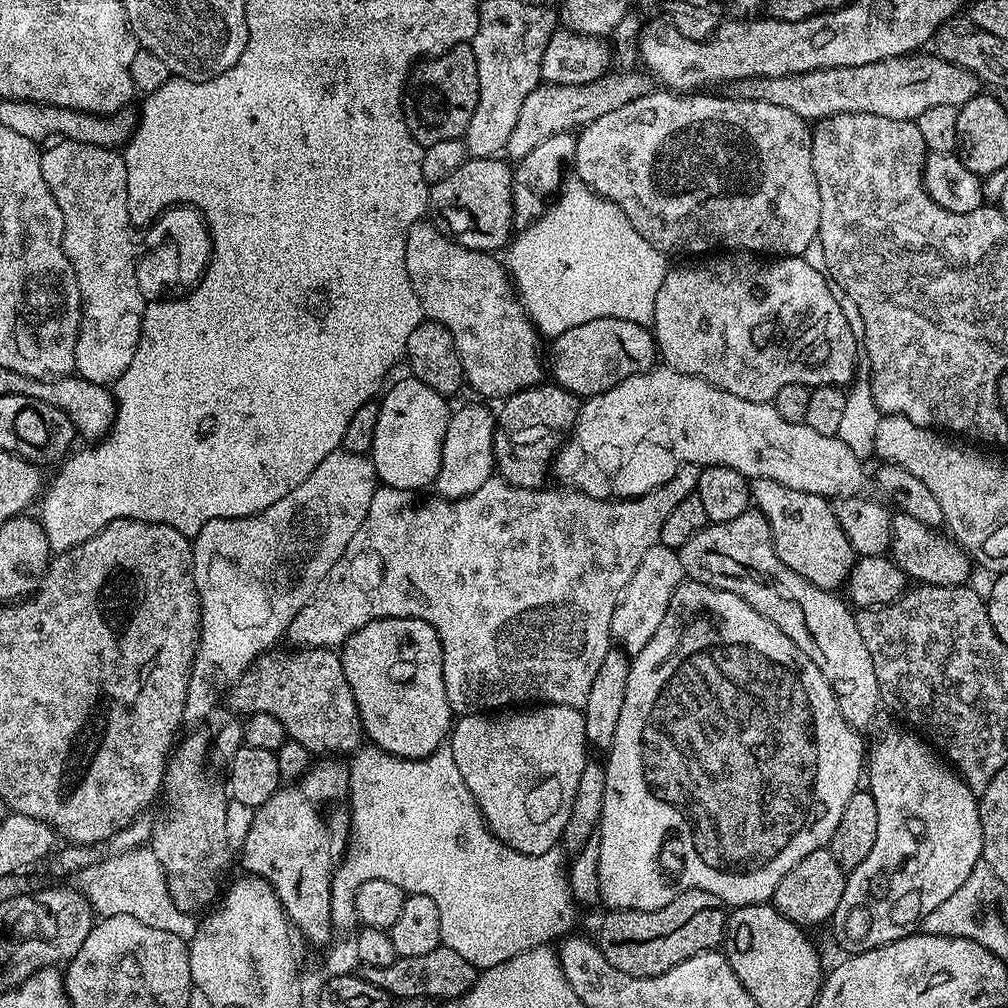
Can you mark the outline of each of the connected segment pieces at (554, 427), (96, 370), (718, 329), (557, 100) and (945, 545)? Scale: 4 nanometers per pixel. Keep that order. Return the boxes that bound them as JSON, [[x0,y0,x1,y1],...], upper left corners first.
[[494,382,581,488],[40,140,145,386],[650,250,858,402],[506,70,654,162],[890,511,974,586]]

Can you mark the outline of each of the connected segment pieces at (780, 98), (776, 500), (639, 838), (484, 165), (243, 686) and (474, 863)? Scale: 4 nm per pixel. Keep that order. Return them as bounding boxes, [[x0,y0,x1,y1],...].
[[734,54,982,122],[750,478,858,590],[596,579,866,912],[427,158,514,253],[227,648,362,758],[330,746,576,970]]

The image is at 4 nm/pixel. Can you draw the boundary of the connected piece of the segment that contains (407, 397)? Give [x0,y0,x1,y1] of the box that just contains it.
[370,379,450,493]

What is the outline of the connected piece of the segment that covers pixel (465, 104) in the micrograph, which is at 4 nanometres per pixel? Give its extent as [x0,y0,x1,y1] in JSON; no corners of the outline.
[404,43,478,146]

